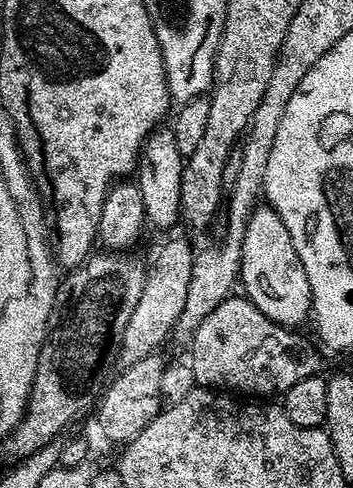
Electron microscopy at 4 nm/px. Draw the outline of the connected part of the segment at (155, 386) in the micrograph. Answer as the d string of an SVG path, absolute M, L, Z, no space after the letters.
M154 353L143 357L104 388L105 396L97 407L97 427L116 445L128 443L162 410L161 374L165 371L165 363L159 356Z

